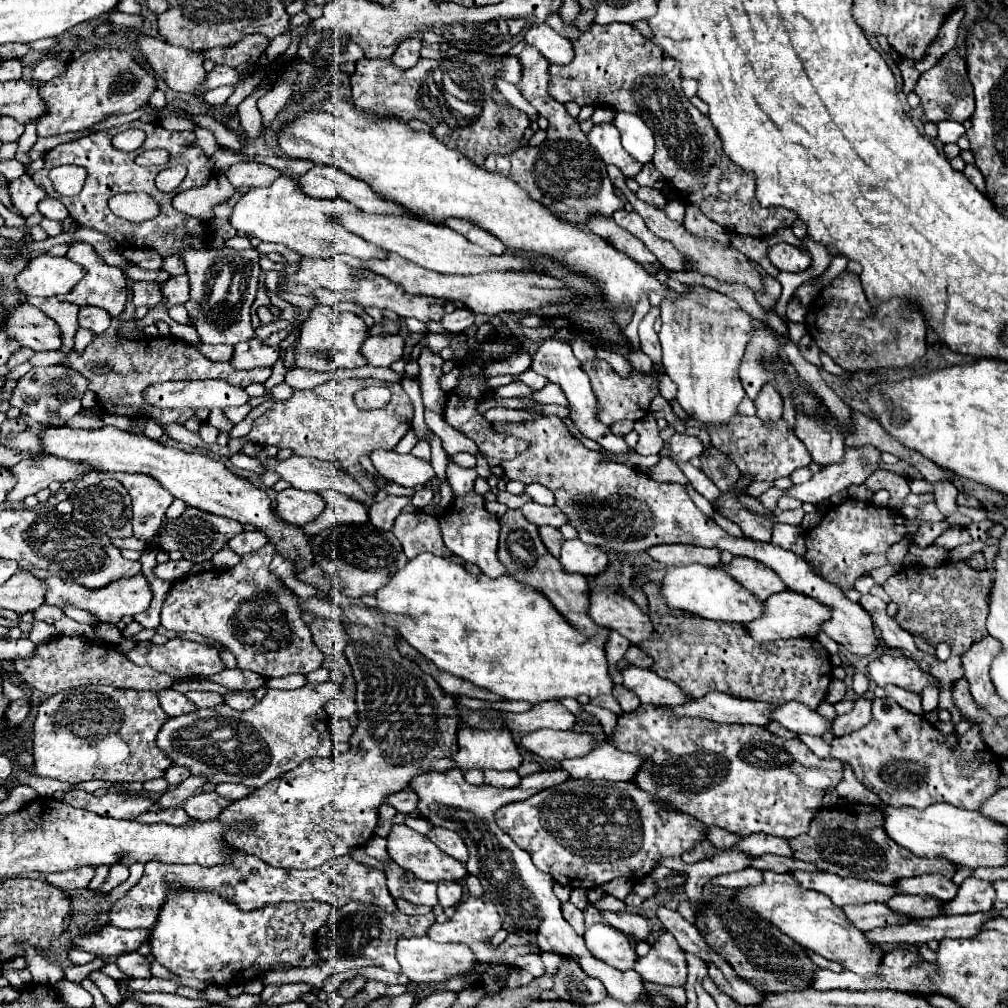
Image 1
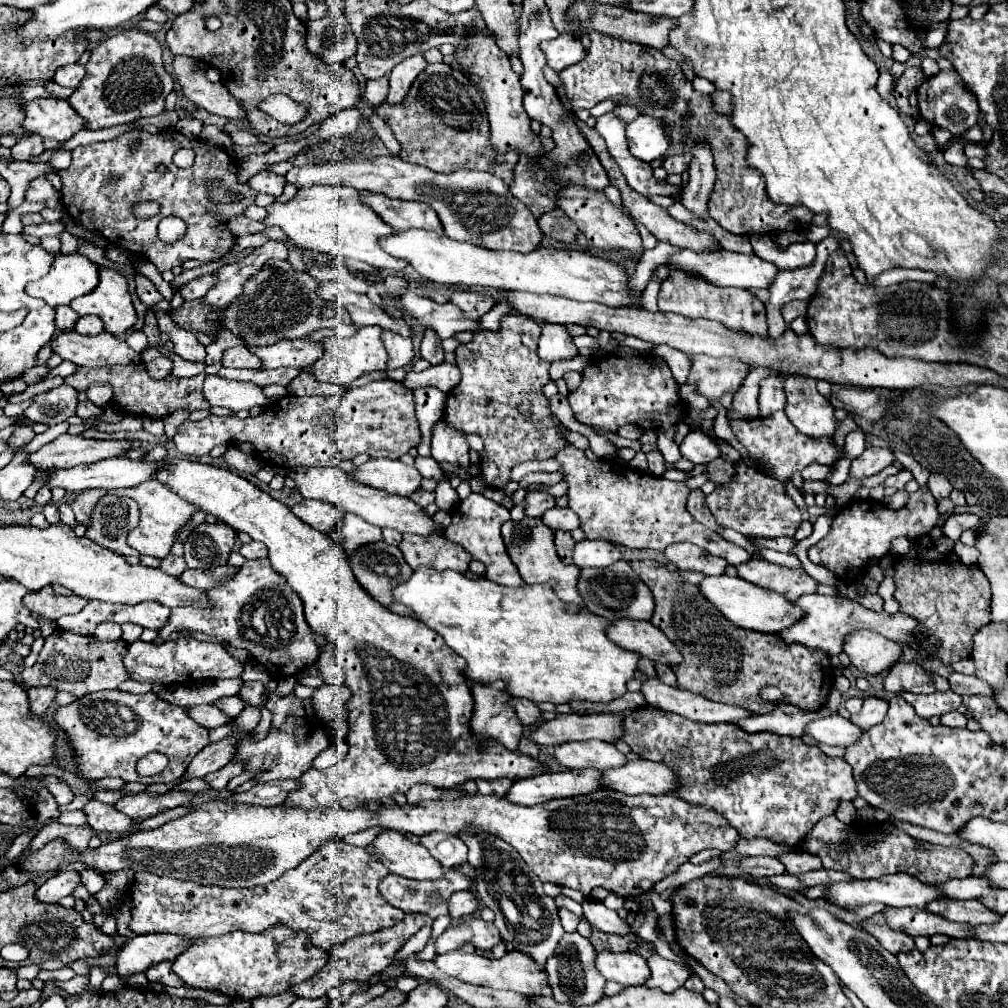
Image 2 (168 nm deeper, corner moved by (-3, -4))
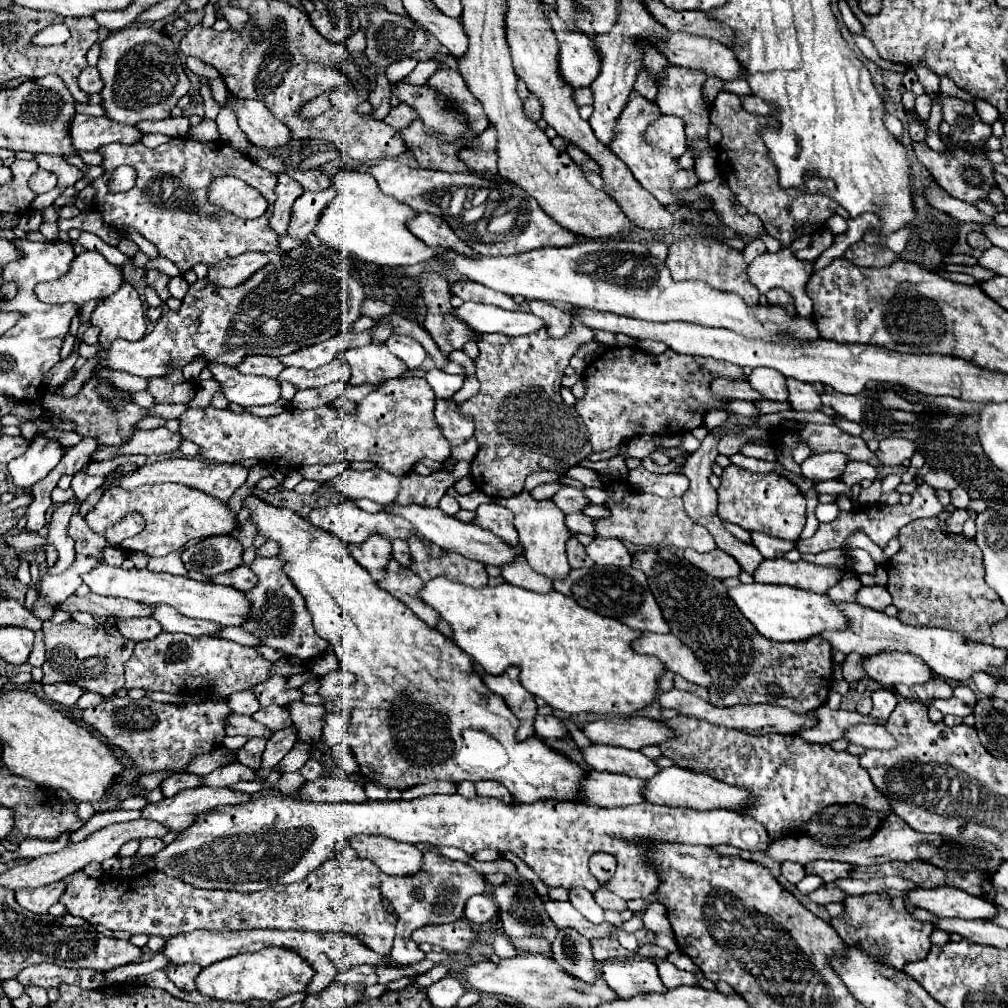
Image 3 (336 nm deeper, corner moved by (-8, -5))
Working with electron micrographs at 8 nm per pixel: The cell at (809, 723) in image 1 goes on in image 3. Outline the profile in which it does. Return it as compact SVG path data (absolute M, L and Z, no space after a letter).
M853 725L845 731L843 739L865 749L891 749L895 745L895 739L883 725Z

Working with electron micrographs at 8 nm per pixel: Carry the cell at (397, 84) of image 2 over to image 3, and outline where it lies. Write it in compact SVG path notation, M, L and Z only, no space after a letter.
M399 103L397 107L393 107L393 109L389 111L389 115L387 115L383 121L385 121L387 125L391 125L393 129L401 131L401 129L407 127L415 117L417 117L417 113L415 113L413 107L407 107L407 103Z

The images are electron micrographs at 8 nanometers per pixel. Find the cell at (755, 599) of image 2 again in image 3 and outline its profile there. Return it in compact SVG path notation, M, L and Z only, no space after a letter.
M737 585L729 587L729 597L739 607L739 611L755 625L755 629L771 639L771 641L801 641L813 635L819 635L827 629L843 629L847 625L841 611L837 611L835 603L829 595L817 595L813 591L803 591L785 585Z

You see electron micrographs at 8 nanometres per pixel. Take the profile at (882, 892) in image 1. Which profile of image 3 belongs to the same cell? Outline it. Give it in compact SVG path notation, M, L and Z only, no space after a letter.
M915 887L905 891L907 901L913 907L931 911L935 917L959 917L959 919L989 919L997 913L995 905L987 903L983 897L957 891L955 887Z

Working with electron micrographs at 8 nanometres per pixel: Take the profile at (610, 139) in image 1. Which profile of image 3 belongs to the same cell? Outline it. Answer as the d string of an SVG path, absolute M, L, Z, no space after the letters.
M631 95L625 109L621 111L617 123L615 123L615 135L609 143L609 149L627 163L627 167L631 169L633 177L641 183L643 189L647 189L649 193L655 195L657 201L661 201L663 205L679 205L679 193L683 193L685 189L691 189L699 183L695 171L683 171L677 161L673 157L669 157L667 153L649 147L649 143L643 139L643 133L647 129L649 123L653 123L659 117L659 109L655 107L655 103L647 101L645 97L637 97Z

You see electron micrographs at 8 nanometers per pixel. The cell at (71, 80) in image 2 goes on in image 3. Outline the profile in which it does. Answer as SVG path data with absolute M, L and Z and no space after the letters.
M85 67L85 71L81 71L77 83L85 93L99 93L101 85L103 85L103 81L99 79L97 67Z

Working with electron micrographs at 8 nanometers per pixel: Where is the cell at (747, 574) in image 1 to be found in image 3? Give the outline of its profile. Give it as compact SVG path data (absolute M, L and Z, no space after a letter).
M765 559L753 573L757 583L773 583L773 585L791 585L797 589L827 593L841 579L841 571L835 567L821 567L807 561L791 563L787 559Z

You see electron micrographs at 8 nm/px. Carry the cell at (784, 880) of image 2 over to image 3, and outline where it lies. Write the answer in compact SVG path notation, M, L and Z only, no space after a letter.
M807 875L807 877L803 877L803 879L797 883L797 889L799 889L803 895L809 895L811 891L819 889L821 885L823 885L823 879L821 879L821 877L817 877L817 875Z

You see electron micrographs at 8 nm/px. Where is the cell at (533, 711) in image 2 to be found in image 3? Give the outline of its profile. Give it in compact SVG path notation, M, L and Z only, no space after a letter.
M537 715L535 717L535 729L541 739L551 739L551 737L565 737L567 729L555 715Z

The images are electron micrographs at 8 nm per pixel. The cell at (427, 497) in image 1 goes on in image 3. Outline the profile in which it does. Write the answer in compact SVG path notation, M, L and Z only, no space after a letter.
M460 461L454 465L454 470L449 473L443 469L431 473L429 477L421 477L417 473L407 473L401 479L401 491L397 495L397 503L417 503L423 507L437 507L439 499L447 493L455 481L470 474L471 463Z

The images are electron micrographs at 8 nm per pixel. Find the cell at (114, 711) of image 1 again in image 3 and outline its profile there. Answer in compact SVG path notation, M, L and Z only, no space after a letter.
M111 697L83 711L83 721L99 731L109 745L133 759L139 773L185 771L191 759L217 749L225 737L225 719L231 713L225 701L203 703L157 703L151 699L133 701L129 697Z

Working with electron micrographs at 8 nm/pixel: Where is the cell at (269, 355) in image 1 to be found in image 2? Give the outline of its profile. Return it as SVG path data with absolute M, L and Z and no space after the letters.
M284 340L276 346L264 346L252 352L264 362L264 368L310 368L316 360L324 356L324 346L322 342L314 340Z

